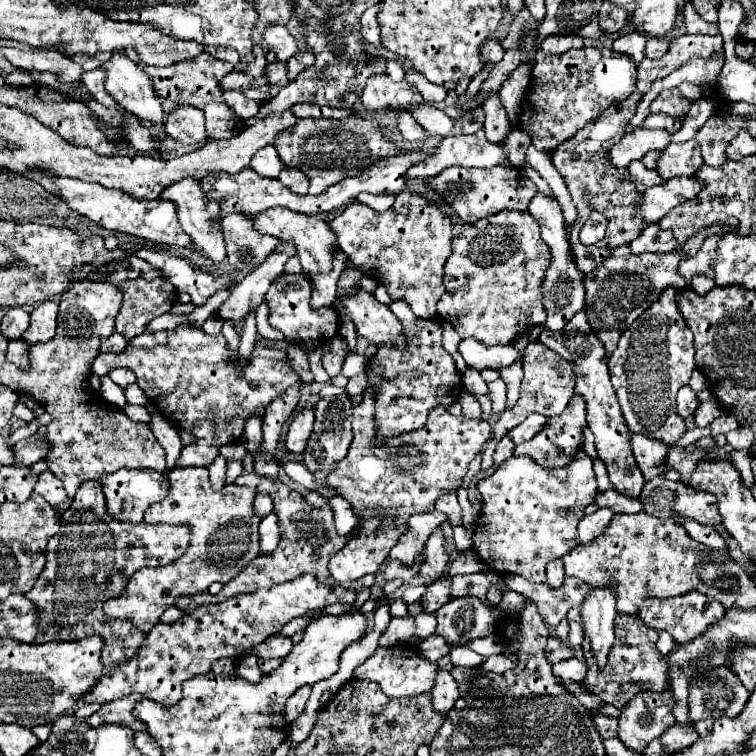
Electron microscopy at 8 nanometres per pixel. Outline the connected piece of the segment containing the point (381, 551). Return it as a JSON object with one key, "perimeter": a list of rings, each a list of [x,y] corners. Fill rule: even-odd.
{"perimeter":[[[368,386],[362,394],[362,402],[352,408],[352,424],[354,424],[354,440],[350,444],[350,450],[346,458],[342,458],[336,464],[336,470],[332,470],[326,476],[324,486],[332,488],[342,496],[344,500],[350,502],[354,516],[358,518],[358,524],[354,526],[352,534],[348,536],[348,542],[342,550],[338,550],[330,562],[328,562],[328,572],[330,576],[344,584],[344,582],[354,582],[366,574],[376,574],[388,552],[398,544],[400,536],[404,536],[408,528],[408,520],[412,514],[420,512],[432,512],[434,502],[444,494],[444,492],[456,492],[462,486],[462,478],[468,470],[468,462],[482,450],[484,442],[490,438],[490,424],[484,420],[472,420],[472,418],[456,418],[452,416],[444,406],[436,406],[428,414],[428,422],[424,428],[414,430],[414,432],[404,432],[398,436],[392,436],[386,440],[386,444],[378,446],[374,444],[376,440],[376,420],[374,420],[374,388]]]}

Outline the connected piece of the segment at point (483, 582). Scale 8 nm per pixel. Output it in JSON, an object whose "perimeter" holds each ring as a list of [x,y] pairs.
{"perimeter":[[[482,572],[476,574],[456,574],[452,578],[452,588],[450,588],[450,596],[478,596],[482,600],[486,600],[486,592],[490,588],[490,582],[486,580],[486,576]]]}

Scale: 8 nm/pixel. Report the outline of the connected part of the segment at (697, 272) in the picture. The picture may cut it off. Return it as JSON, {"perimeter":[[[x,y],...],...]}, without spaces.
{"perimeter":[[[712,234],[712,236],[706,236],[704,238],[704,244],[702,248],[694,254],[694,256],[684,256],[678,264],[678,274],[682,274],[688,282],[694,278],[694,276],[708,276],[708,278],[714,278],[714,270],[712,270],[712,264],[714,264],[714,258],[718,256],[718,242],[722,240],[724,234]]]}

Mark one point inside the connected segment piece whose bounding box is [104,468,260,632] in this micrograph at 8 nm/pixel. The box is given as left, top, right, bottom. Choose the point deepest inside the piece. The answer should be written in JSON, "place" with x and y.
{"place":[223,525]}

